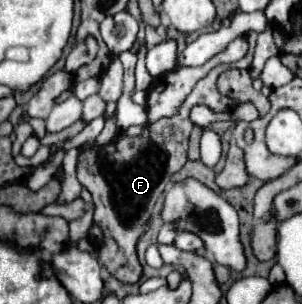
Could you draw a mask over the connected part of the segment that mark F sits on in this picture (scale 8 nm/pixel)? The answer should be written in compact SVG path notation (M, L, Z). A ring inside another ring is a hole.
M248 33L248 45L250 47L244 59L232 65L218 65L204 79L200 79L192 89L192 93L182 103L178 115L170 119L160 119L156 123L148 123L142 135L138 137L130 137L126 135L126 131L120 131L108 145L100 147L92 143L82 147L82 153L76 165L78 181L92 195L94 225L98 225L104 235L102 245L98 247L100 261L116 279L124 283L136 283L142 273L142 267L136 257L136 243L138 243L138 237L146 231L148 217L152 215L154 205L162 199L166 183L188 161L188 139L194 127L194 123L190 121L190 109L194 105L208 105L214 113L226 113L230 111L230 105L238 105L238 101L222 95L216 89L216 79L228 67L236 67L236 69L250 67L254 45L256 45L256 33Z

